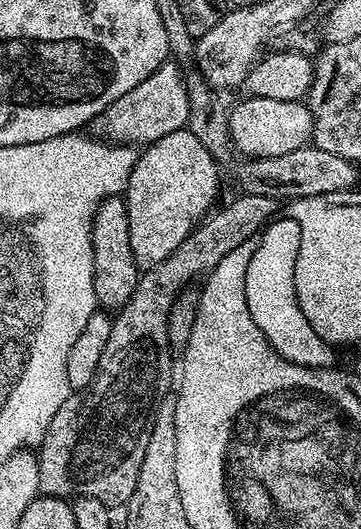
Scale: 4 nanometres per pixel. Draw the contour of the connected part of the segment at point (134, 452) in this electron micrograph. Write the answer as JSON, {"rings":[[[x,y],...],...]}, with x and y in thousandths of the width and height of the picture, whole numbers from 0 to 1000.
{"rings":[[[668,365],[662,372],[634,389],[612,388],[596,401],[579,403],[532,442],[515,446],[507,461],[479,480],[460,484],[460,491],[449,491],[449,499],[407,505],[380,524],[360,567],[310,601],[305,643],[294,643],[294,658],[283,664],[283,681],[271,681],[271,703],[260,718],[235,737],[202,743],[177,758],[172,771],[150,779],[150,794],[139,794],[139,809],[122,819],[122,834],[105,845],[114,936],[180,945],[213,938],[260,938],[260,945],[283,945],[302,960],[321,960],[330,949],[332,955],[349,953],[366,941],[382,915],[382,892],[393,892],[393,868],[416,839],[416,817],[427,817],[432,777],[463,747],[454,743],[465,728],[482,722],[482,667],[463,643],[463,597],[474,578],[512,543],[543,533],[543,524],[551,527],[584,518],[629,480],[648,476],[659,461],[734,429],[767,403],[767,376],[748,371]]]}

